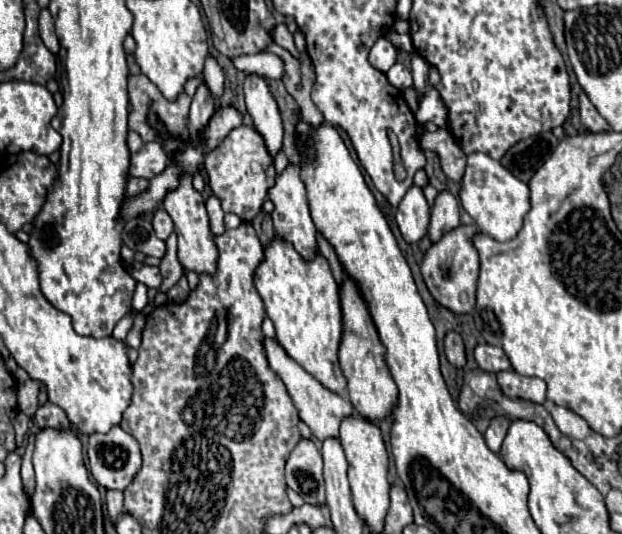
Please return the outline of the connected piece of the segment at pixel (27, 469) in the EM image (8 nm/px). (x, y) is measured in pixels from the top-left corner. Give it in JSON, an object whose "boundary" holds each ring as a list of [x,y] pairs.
{"boundary":[[[28,435],[28,444],[22,457],[21,477],[26,494],[31,498],[35,489],[35,473],[32,465],[35,435]]]}

